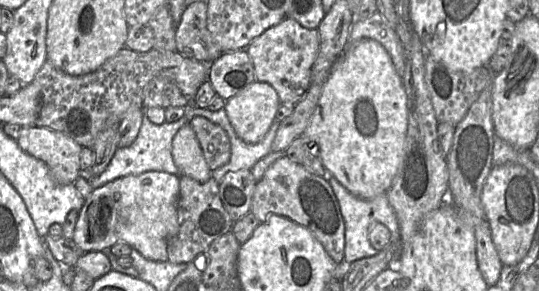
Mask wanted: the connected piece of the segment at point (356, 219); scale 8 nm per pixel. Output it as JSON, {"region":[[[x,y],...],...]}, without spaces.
{"region":[[[329,172],[323,178],[330,183],[333,192],[340,206],[340,211],[345,223],[345,246],[344,260],[347,263],[352,263],[358,259],[372,257],[379,251],[372,247],[368,239],[369,226],[372,223],[382,223],[385,225],[391,234],[390,242],[400,242],[400,229],[396,215],[389,204],[386,193],[379,194],[371,200],[360,199],[351,194],[340,182]]]}

